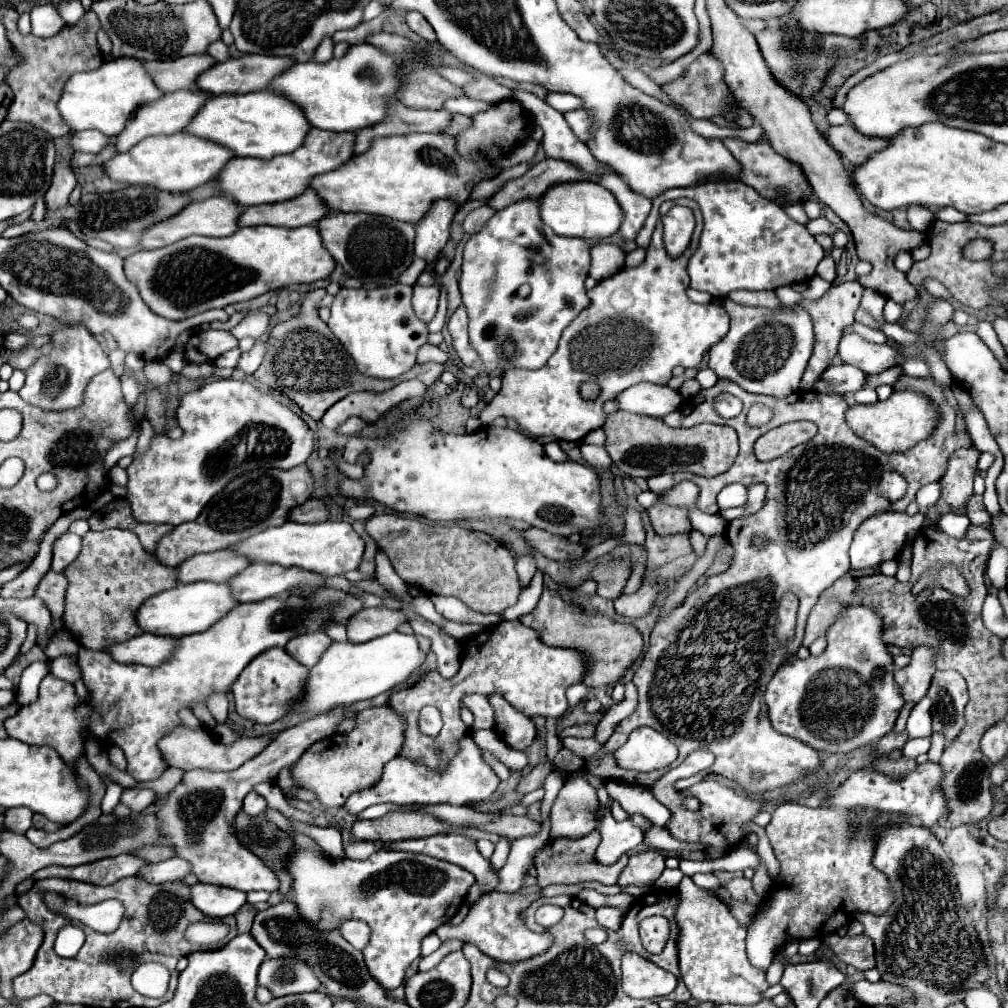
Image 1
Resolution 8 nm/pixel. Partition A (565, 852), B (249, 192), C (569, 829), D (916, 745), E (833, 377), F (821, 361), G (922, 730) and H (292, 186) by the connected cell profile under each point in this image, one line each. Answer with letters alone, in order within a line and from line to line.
A
B H
C
D
E
F
G

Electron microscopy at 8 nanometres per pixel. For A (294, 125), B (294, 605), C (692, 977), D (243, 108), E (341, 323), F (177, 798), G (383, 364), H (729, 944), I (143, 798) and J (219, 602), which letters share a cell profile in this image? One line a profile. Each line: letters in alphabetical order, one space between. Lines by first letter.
A D
B
C H
E G
F
I
J

